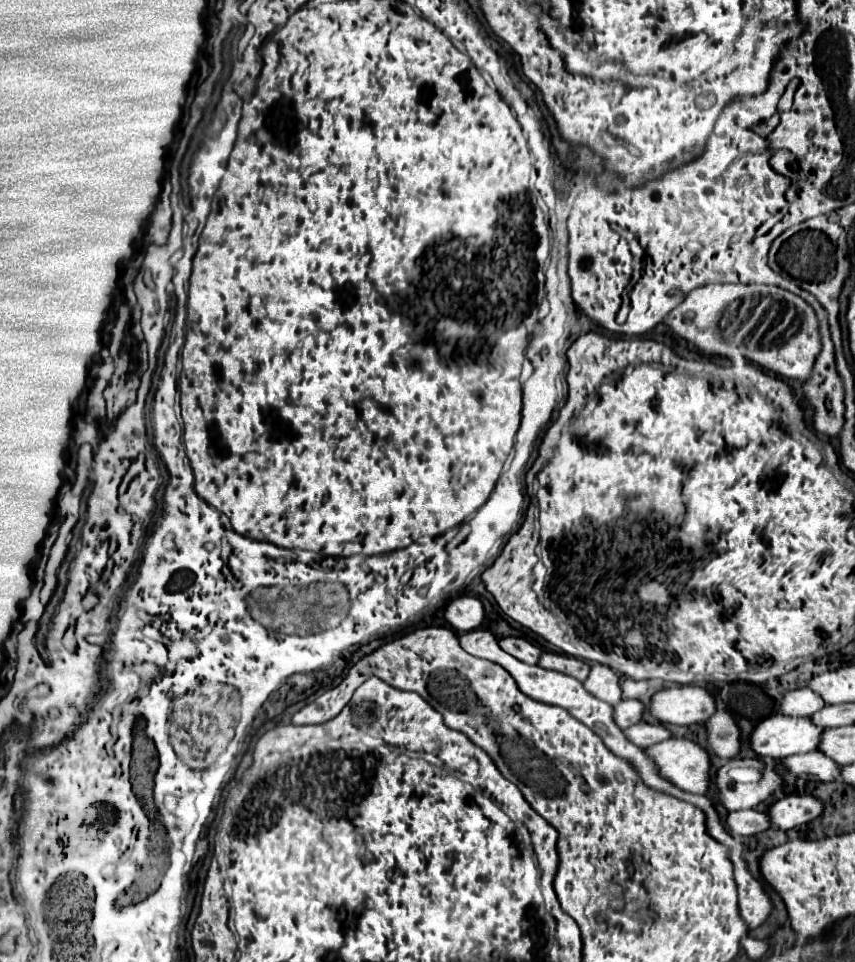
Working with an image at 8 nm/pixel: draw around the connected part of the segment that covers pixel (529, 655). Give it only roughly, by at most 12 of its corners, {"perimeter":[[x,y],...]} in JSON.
{"perimeter":[[501,638],[507,654],[525,664],[537,664],[537,646],[525,638]]}

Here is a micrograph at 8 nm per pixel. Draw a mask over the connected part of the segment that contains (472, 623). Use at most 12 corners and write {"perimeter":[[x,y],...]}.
{"perimeter":[[457,596],[443,608],[455,632],[469,632],[485,618],[475,596]]}

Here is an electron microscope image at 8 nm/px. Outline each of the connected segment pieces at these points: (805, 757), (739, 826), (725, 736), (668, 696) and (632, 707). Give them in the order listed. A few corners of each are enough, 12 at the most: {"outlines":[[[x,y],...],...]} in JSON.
{"outlines":[[[819,752],[795,754],[781,764],[797,778],[833,782],[839,766]],[[759,810],[727,814],[733,836],[753,836],[767,830],[767,814]],[[727,712],[707,722],[709,750],[719,758],[737,756],[739,728]],[[699,686],[663,688],[649,712],[663,724],[701,724],[715,698]],[[621,700],[613,706],[619,728],[641,720],[645,706],[639,700]]]}

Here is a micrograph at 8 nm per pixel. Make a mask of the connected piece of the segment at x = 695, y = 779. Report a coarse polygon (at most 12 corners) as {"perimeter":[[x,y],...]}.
{"perimeter":[[685,738],[647,746],[659,776],[685,792],[711,784],[709,752]]}

